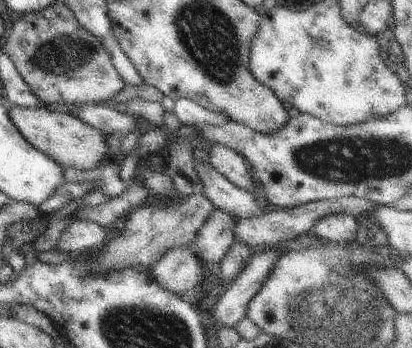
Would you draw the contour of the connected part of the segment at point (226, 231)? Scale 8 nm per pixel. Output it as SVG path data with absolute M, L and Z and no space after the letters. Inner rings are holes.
M214 208L201 227L195 240L194 251L204 262L208 270L208 276L217 272L222 258L235 242L235 227L239 218L229 211Z

